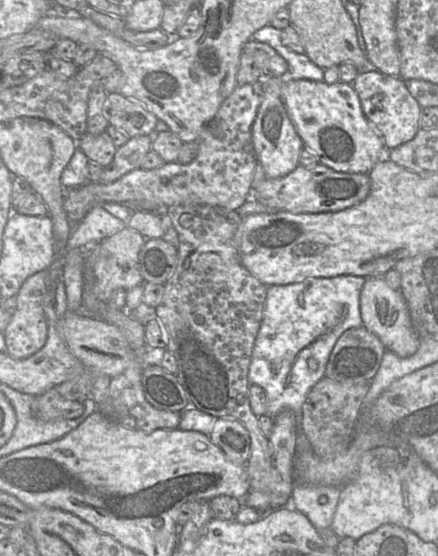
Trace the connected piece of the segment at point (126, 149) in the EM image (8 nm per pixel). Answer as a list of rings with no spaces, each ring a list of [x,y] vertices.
[[[139,135],[117,148],[112,162],[104,167],[99,182],[110,183],[134,169],[141,168],[146,154],[151,149],[151,136]]]

